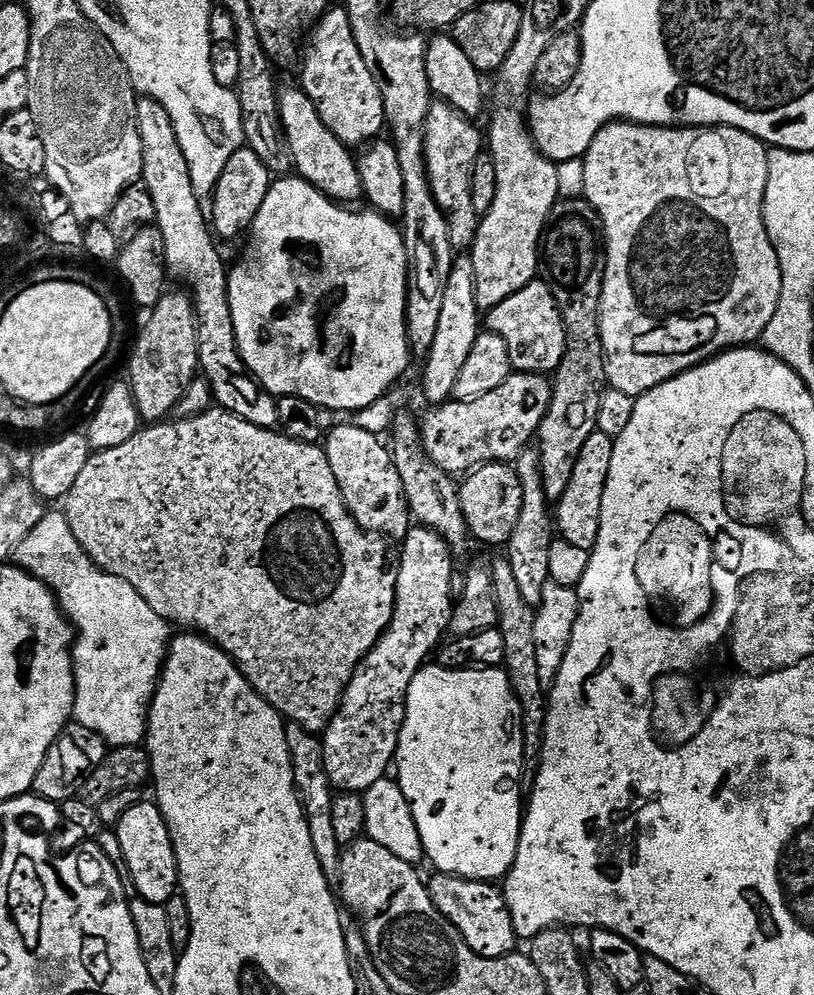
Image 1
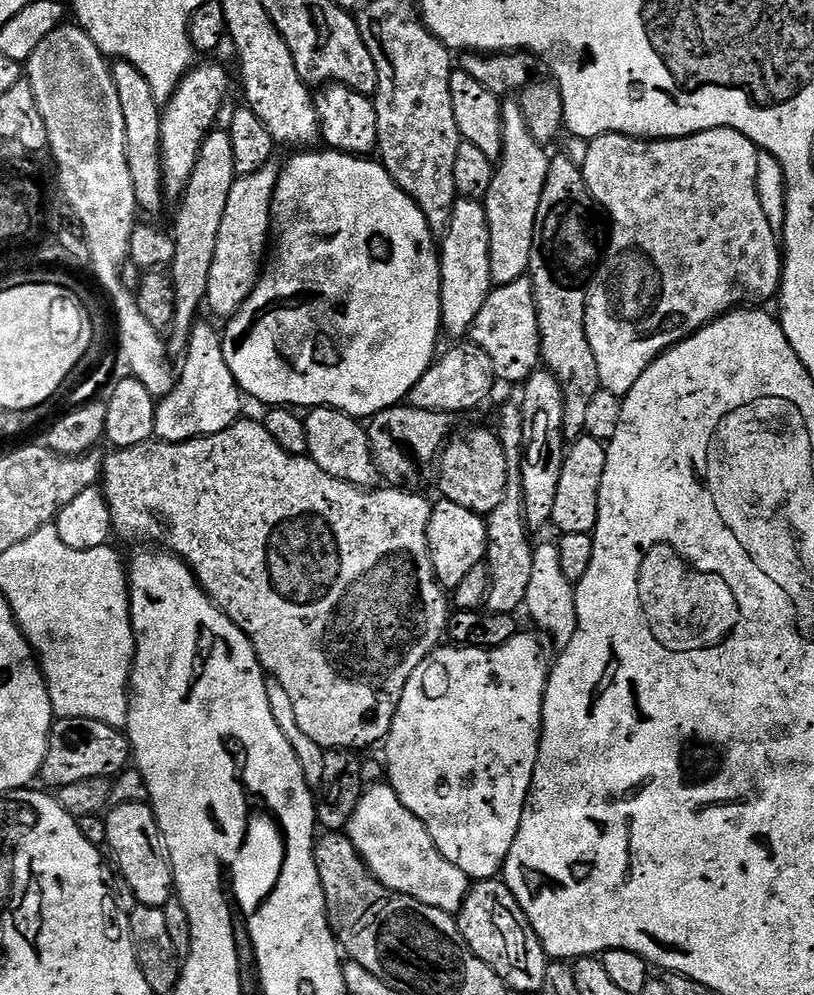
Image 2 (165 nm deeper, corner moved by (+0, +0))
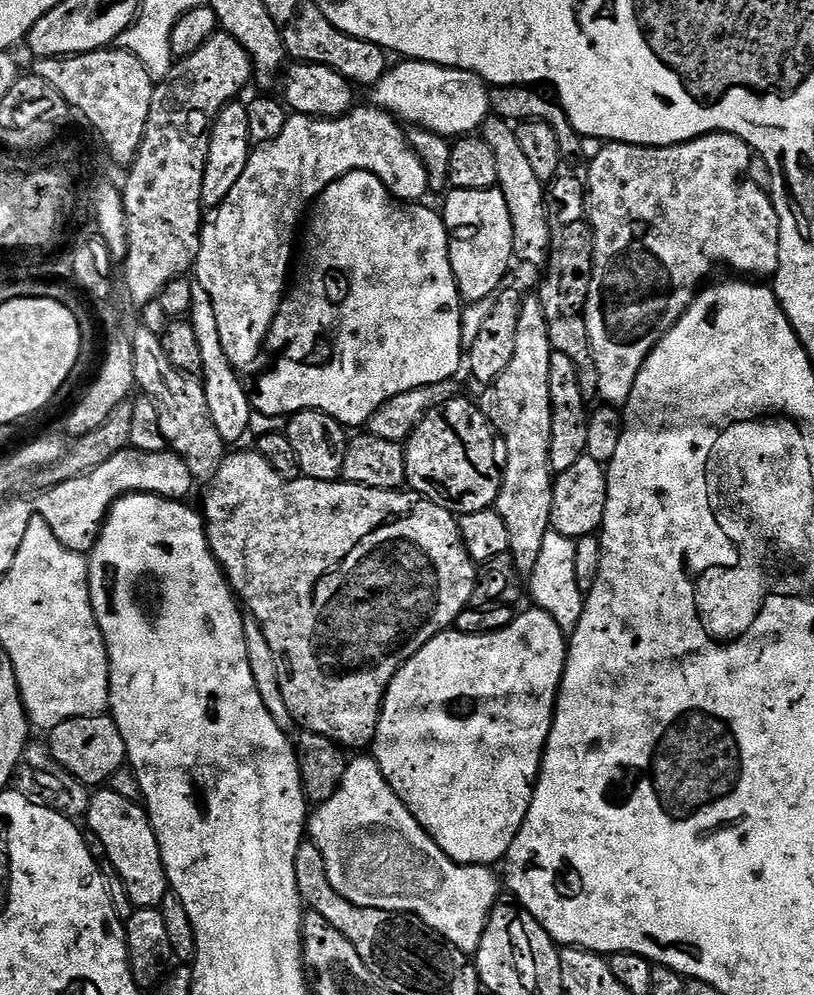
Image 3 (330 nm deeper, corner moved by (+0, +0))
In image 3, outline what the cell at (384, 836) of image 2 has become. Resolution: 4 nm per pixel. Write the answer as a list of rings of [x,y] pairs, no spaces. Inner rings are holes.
[[[360,754],[357,758],[349,759],[348,769],[342,778],[342,782],[338,786],[338,790],[334,794],[334,798],[330,798],[326,803],[319,805],[311,813],[310,819],[306,825],[307,835],[310,837],[311,843],[315,844],[316,849],[322,854],[322,858],[326,862],[326,878],[330,878],[330,886],[334,886],[334,890],[338,890],[338,894],[342,898],[346,898],[350,902],[354,902],[363,908],[385,908],[388,911],[403,912],[416,916],[426,926],[434,929],[439,936],[445,936],[450,943],[458,946],[458,950],[474,954],[480,948],[482,942],[482,934],[486,930],[486,922],[488,915],[492,912],[492,907],[498,903],[496,896],[502,892],[502,884],[496,881],[496,876],[491,867],[481,866],[478,864],[455,864],[451,858],[446,855],[430,838],[430,834],[426,834],[426,830],[414,818],[414,814],[410,814],[410,810],[398,798],[398,794],[388,785],[386,778],[382,774],[382,770],[376,765],[375,759],[371,755]]]

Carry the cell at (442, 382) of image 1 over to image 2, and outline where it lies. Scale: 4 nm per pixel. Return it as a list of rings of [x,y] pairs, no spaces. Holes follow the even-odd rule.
[[[457,199],[452,208],[452,220],[448,223],[443,233],[442,245],[439,247],[440,254],[440,318],[445,333],[456,338],[464,338],[469,335],[474,326],[474,318],[478,318],[478,310],[493,290],[492,270],[490,266],[490,226],[488,225],[488,212],[483,203],[478,200]]]

